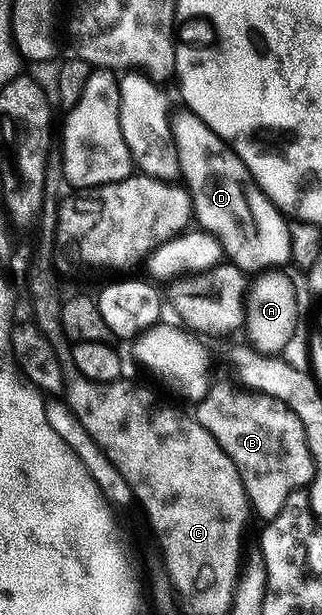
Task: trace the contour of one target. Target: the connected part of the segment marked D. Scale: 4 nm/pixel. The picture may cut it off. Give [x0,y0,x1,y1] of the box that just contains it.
[171,110,292,273]

